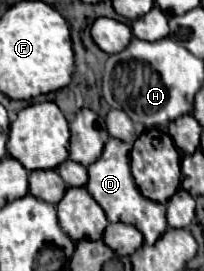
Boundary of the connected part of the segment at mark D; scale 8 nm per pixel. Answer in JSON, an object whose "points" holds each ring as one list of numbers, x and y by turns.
{"points":[[110,138,104,146,104,152,102,152,104,156,100,160,96,160,92,166,88,166,90,180,86,184,86,190,102,206,102,210,106,212,110,222,132,224,142,232,146,244,154,244,164,234,164,230,168,228,166,206,144,198,140,194,140,190,136,188,134,178,130,174,130,148,132,148,130,144,116,140,116,138]]}

